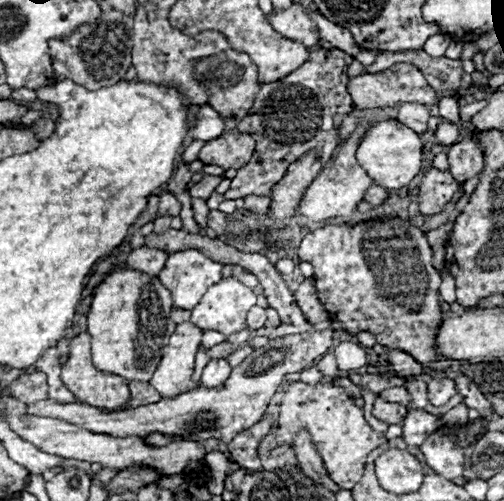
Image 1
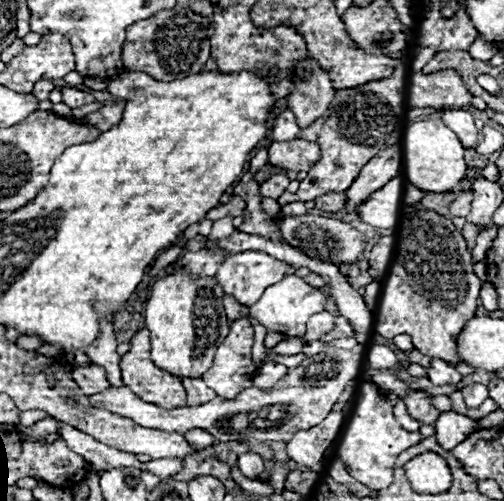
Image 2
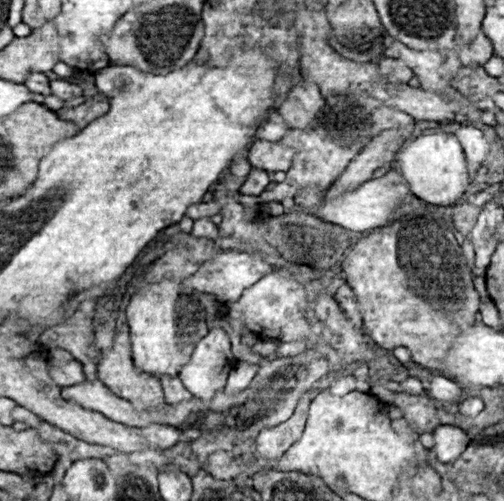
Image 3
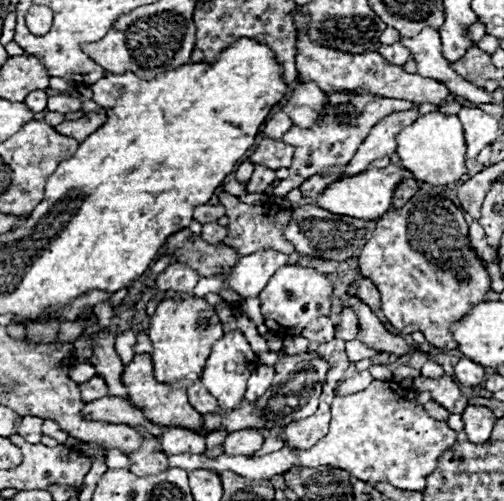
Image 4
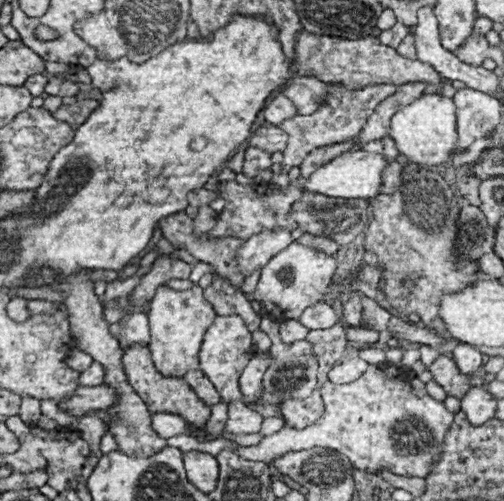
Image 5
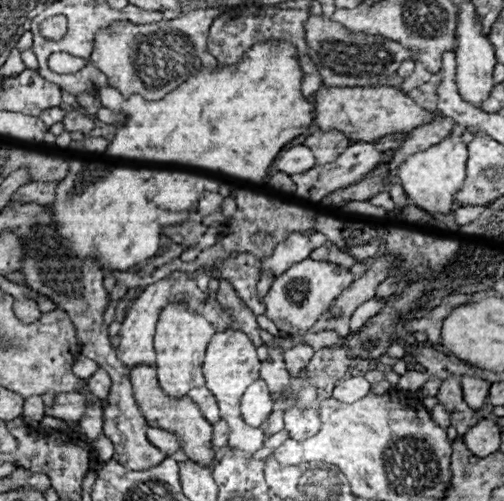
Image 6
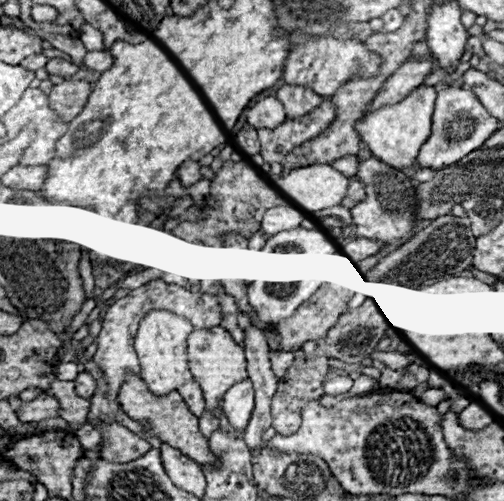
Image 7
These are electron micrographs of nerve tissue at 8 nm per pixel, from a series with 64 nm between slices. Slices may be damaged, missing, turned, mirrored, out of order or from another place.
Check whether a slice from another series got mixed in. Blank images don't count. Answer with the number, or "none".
none

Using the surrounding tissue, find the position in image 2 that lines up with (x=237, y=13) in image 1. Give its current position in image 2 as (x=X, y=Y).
(x=309, y=14)

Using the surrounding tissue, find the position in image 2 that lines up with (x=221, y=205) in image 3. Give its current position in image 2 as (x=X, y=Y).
(x=241, y=207)

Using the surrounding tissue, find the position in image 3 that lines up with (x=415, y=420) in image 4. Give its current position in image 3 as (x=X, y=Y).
(x=389, y=434)

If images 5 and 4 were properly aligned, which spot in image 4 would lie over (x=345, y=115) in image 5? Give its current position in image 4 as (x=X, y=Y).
(x=349, y=131)

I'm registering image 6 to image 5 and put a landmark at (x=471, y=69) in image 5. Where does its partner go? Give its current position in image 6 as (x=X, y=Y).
(x=487, y=118)

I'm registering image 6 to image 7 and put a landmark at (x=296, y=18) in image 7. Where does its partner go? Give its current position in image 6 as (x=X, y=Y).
(x=332, y=68)

